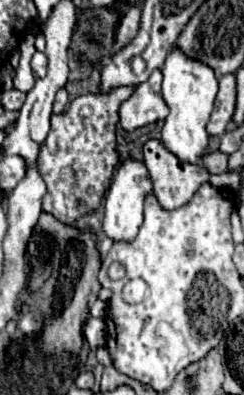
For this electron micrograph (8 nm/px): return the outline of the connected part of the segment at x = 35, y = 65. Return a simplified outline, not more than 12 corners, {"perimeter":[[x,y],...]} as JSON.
{"perimeter":[[37,51],[31,59],[35,77],[45,77],[47,55]]}

